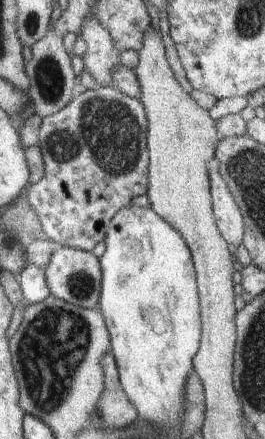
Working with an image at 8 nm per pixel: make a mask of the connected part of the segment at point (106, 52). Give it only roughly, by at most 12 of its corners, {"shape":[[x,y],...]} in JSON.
{"shape":[[86,16],[78,36],[97,87],[113,86],[110,70],[121,52],[96,16]]}

